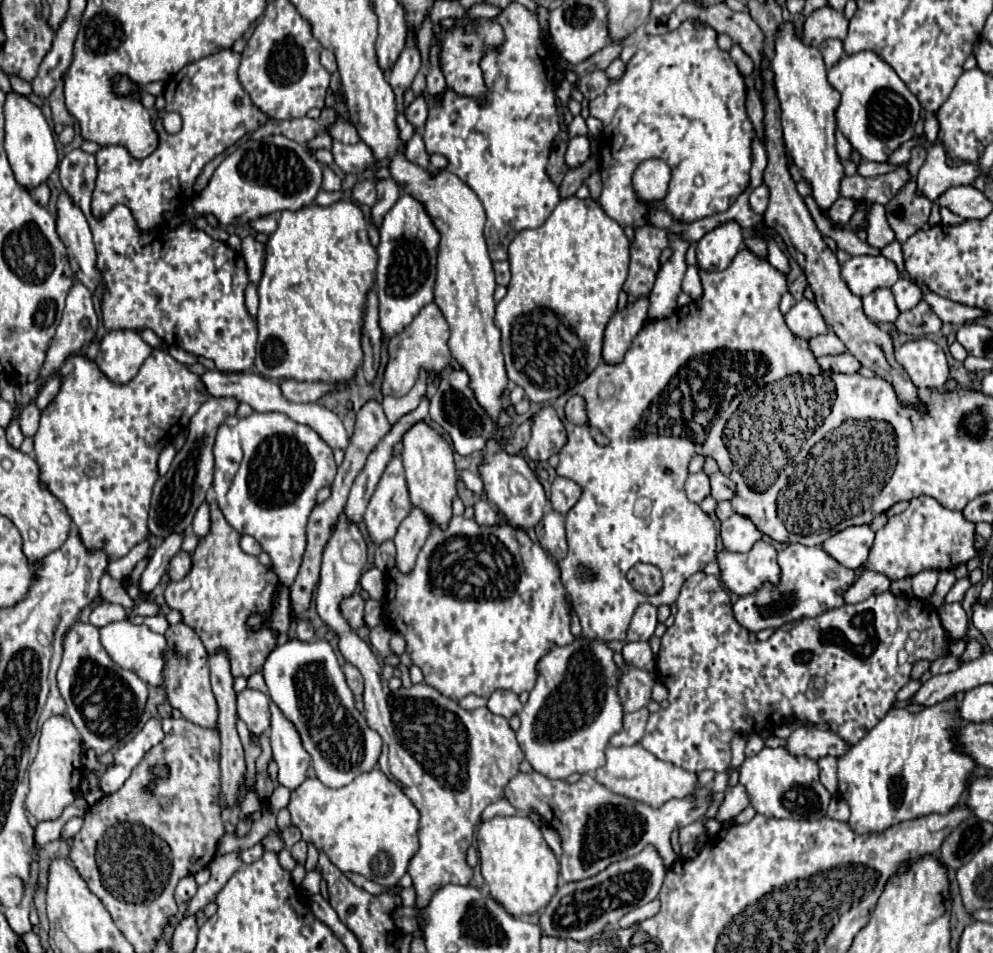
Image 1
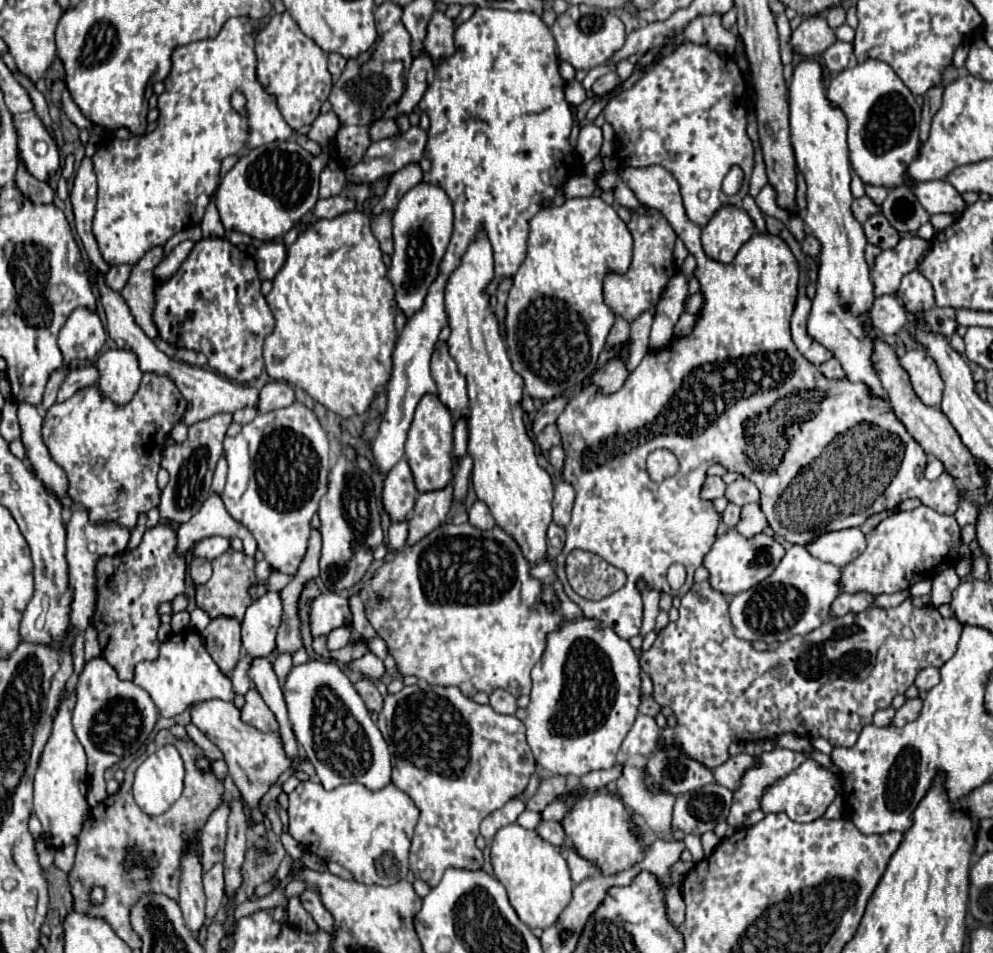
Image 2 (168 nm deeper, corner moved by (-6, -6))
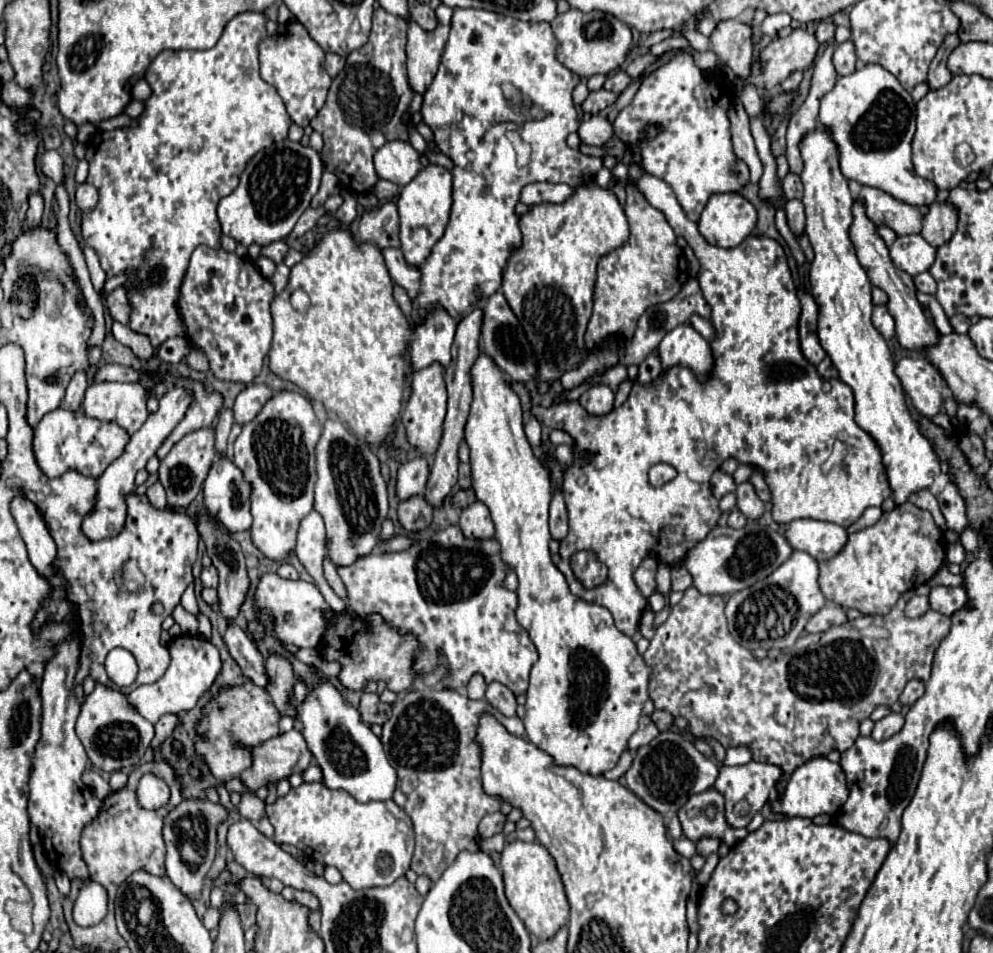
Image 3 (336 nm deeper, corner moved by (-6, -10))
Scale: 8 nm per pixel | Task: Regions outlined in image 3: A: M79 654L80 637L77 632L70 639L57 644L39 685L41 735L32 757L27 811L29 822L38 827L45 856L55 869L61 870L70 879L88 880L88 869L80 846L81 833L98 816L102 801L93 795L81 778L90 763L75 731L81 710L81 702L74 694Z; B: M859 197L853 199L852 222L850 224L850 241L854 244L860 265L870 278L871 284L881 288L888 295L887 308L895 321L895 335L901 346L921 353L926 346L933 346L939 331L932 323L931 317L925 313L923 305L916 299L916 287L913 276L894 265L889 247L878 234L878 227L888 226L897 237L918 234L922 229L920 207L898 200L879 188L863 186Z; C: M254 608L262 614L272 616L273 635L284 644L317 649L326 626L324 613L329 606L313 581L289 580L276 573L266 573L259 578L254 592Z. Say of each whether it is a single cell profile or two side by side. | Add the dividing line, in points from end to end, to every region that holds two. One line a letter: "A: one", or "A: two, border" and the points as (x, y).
A: one
B: two, border (858, 199), (863, 202), (867, 217), (877, 227)
C: one

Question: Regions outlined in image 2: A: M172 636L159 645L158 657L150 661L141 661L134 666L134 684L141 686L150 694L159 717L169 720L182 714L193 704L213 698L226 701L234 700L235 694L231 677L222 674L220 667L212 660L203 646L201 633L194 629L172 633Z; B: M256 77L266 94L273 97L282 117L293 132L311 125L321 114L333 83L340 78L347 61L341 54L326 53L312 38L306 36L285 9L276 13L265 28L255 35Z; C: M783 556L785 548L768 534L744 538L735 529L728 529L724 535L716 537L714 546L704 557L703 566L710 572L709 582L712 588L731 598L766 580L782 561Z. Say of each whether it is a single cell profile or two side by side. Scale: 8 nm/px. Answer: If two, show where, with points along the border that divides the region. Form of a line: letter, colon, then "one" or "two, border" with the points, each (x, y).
A: one
B: two, border (329, 53), (326, 66), (334, 81)
C: one

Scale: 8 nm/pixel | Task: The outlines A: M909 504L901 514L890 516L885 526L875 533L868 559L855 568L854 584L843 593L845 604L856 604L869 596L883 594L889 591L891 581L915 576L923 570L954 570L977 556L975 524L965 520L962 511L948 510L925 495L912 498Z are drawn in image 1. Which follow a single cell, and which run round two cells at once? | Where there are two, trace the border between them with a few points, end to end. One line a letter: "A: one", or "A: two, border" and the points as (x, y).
A: two, border (855, 577), (866, 569), (871, 569), (883, 573), (891, 580)

